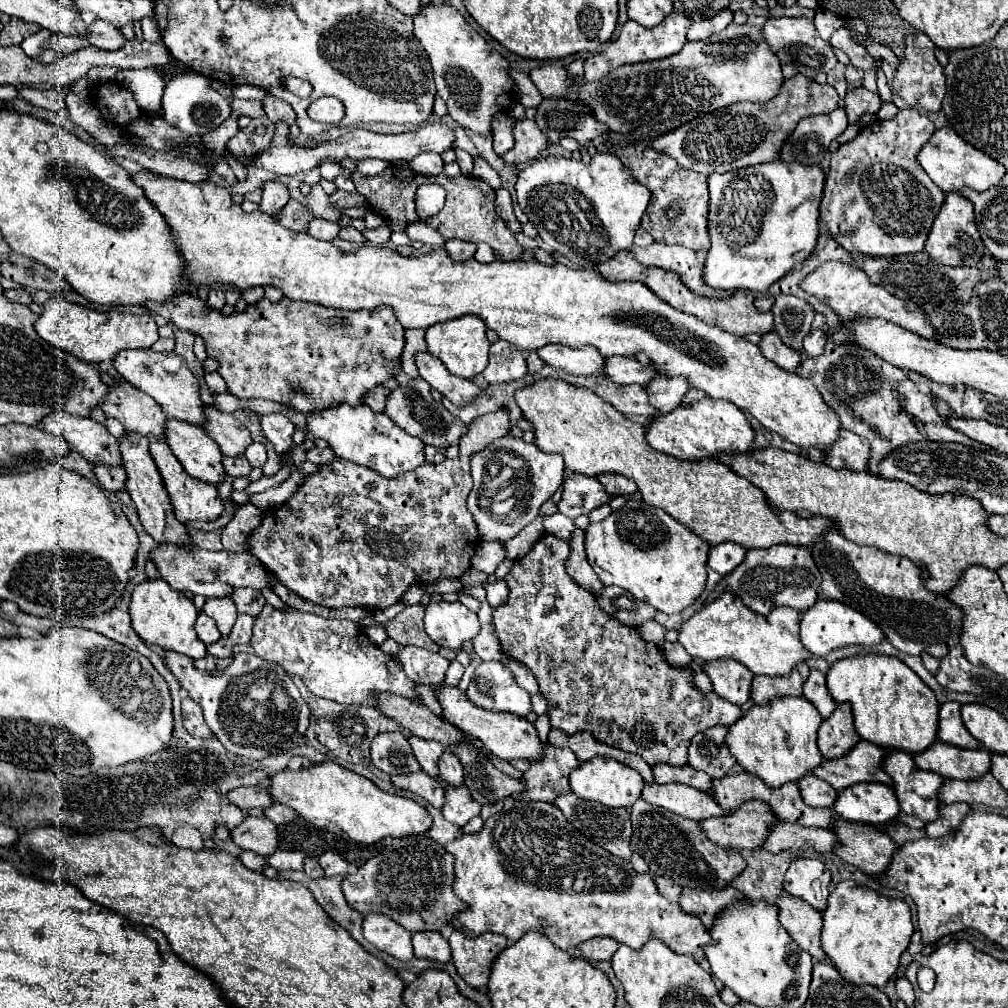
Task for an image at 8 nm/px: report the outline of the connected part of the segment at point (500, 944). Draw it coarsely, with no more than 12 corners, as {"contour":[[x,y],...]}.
{"contour":[[499,933],[465,937],[449,945],[459,977],[481,989],[495,957],[507,947]]}

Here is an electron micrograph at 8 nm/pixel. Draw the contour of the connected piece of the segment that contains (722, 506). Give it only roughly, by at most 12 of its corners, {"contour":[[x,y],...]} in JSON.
{"contour":[[591,389],[515,391],[533,443],[643,501],[709,545],[809,545],[833,523],[767,503],[715,459],[645,445]]}

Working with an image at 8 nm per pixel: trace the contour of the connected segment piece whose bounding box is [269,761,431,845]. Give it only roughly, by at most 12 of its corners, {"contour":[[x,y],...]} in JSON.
{"contour":[[333,761],[279,771],[269,791],[363,845],[423,835],[431,815]]}

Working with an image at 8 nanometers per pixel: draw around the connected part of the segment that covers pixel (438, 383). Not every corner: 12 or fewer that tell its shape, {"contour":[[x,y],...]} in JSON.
{"contour":[[429,351],[415,353],[419,375],[455,405],[465,405],[481,387],[453,377]]}

